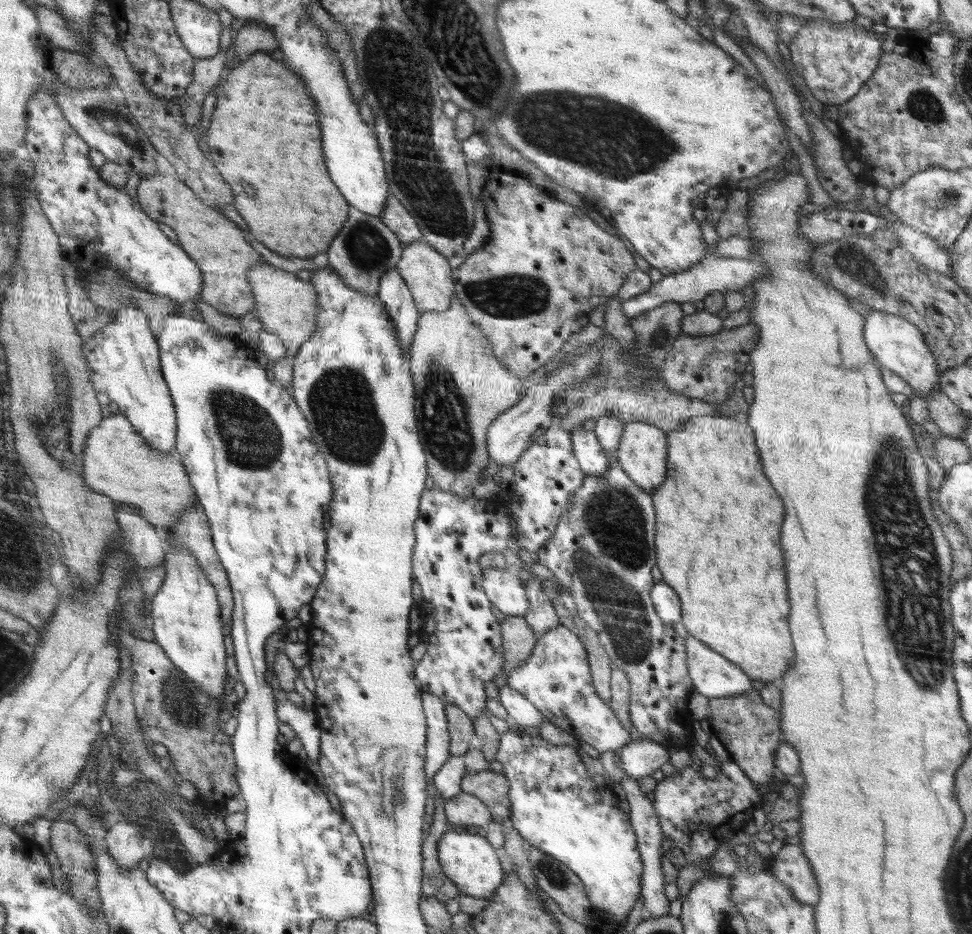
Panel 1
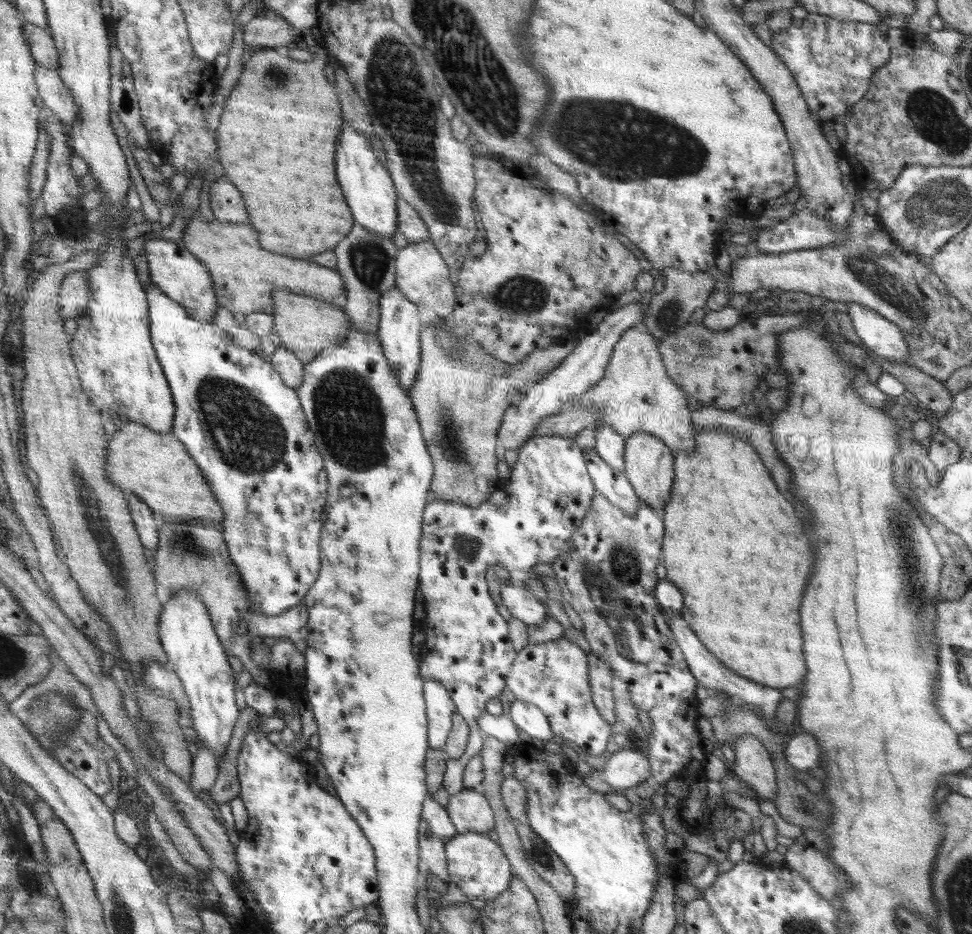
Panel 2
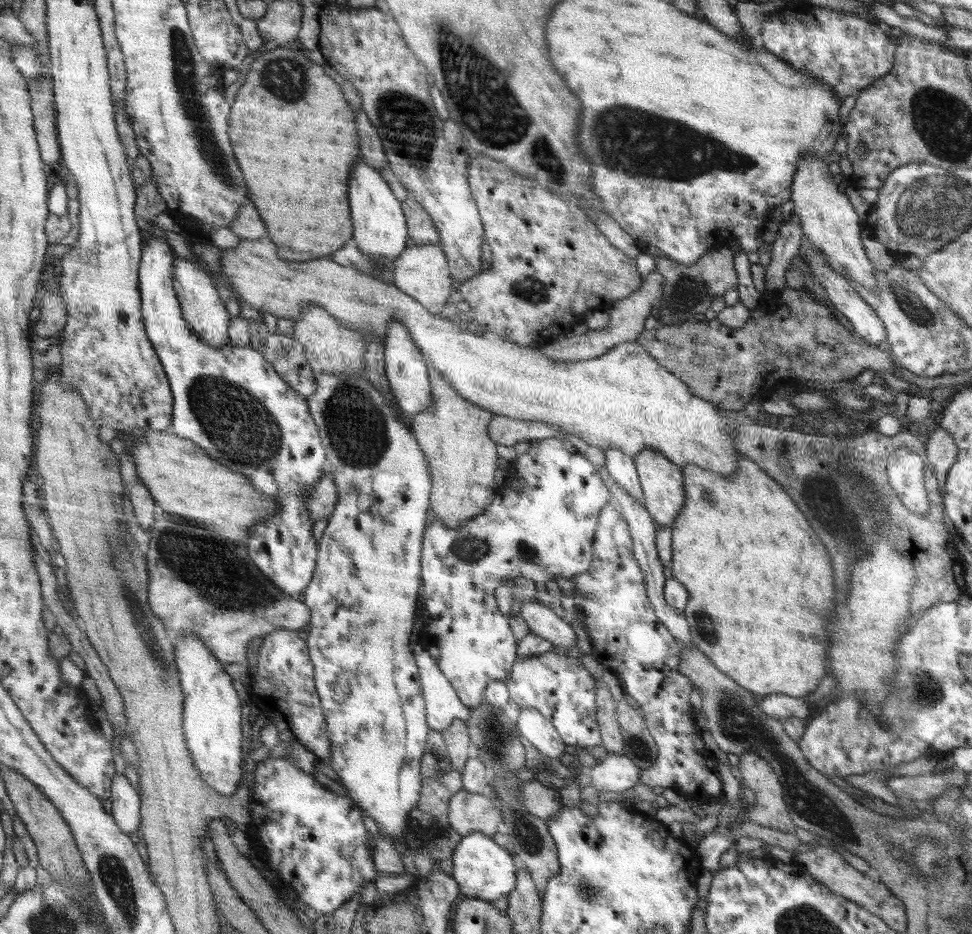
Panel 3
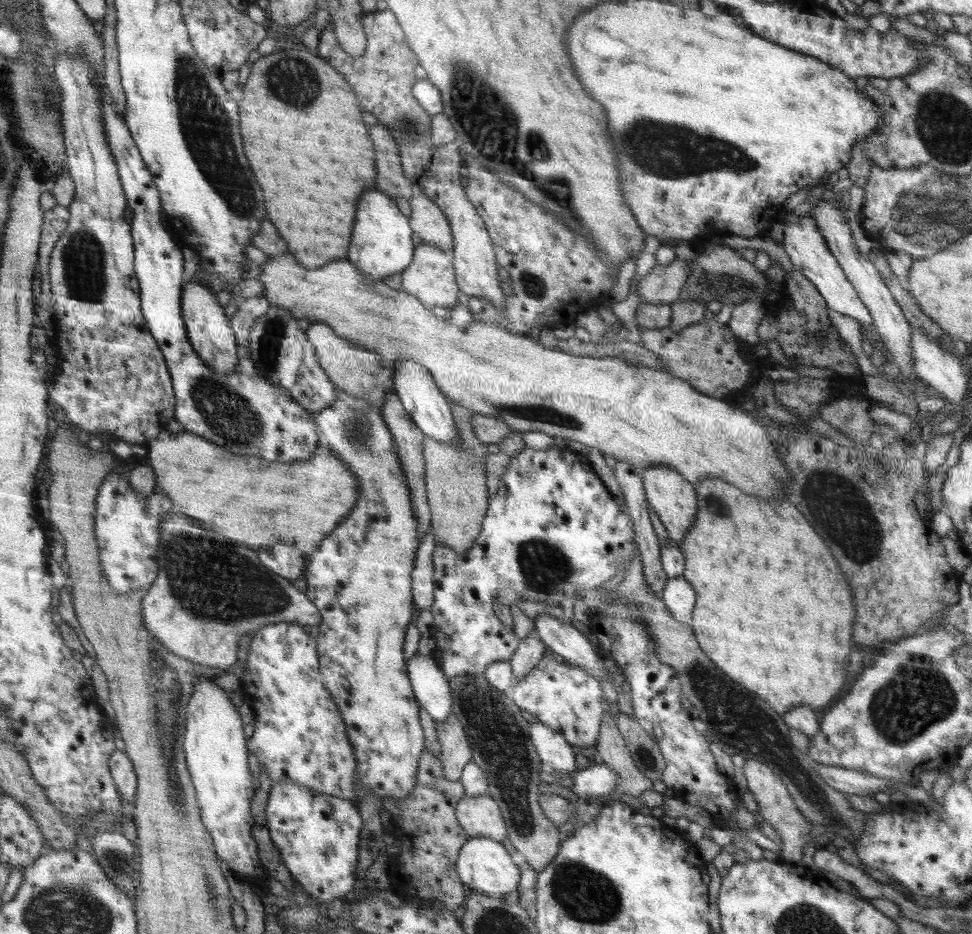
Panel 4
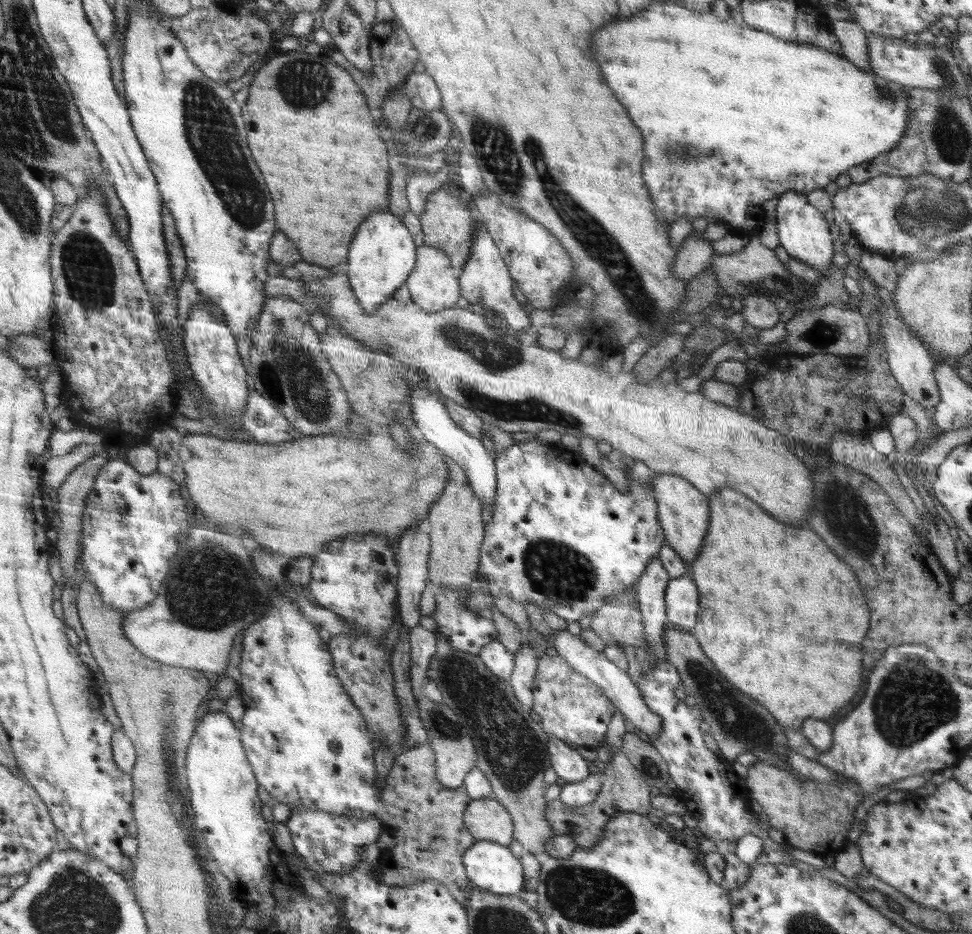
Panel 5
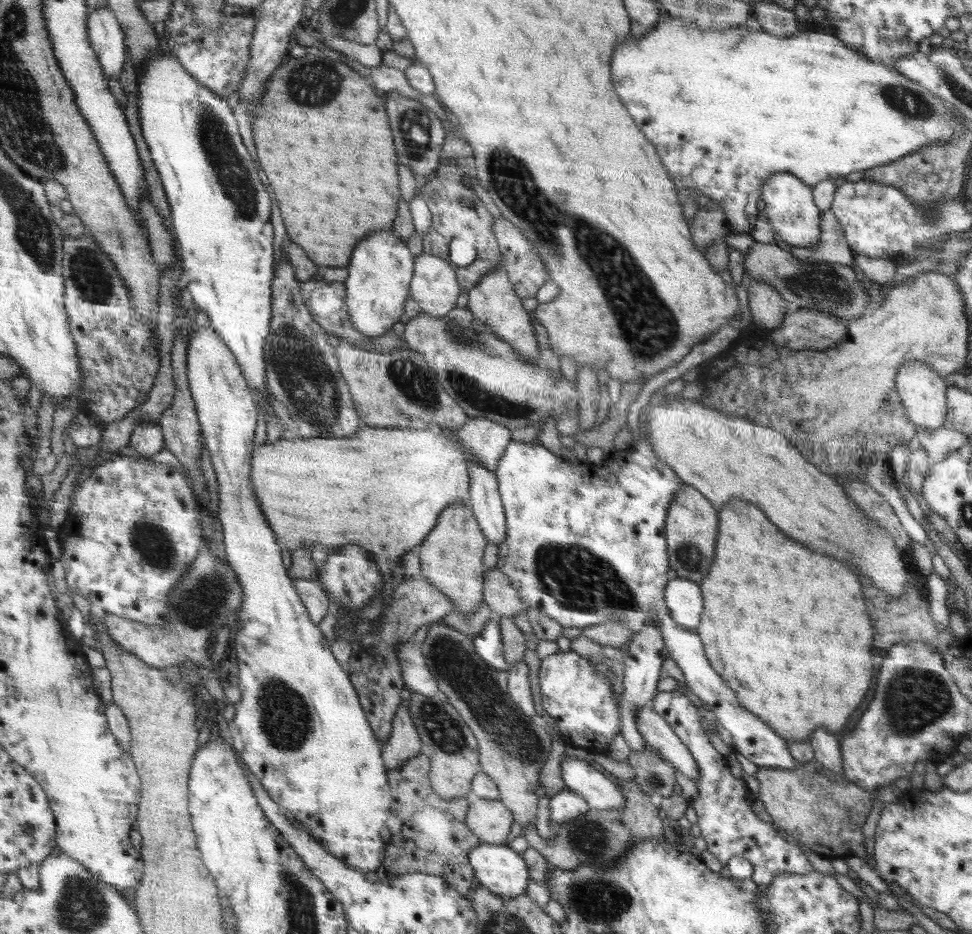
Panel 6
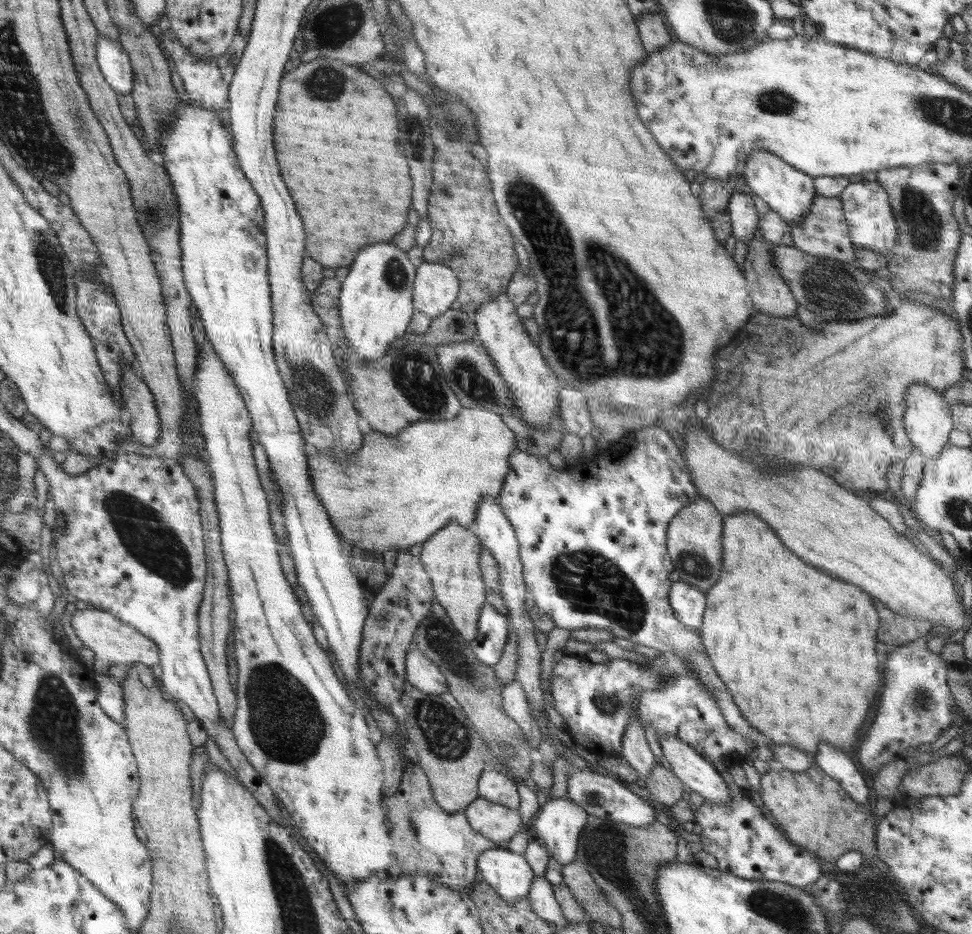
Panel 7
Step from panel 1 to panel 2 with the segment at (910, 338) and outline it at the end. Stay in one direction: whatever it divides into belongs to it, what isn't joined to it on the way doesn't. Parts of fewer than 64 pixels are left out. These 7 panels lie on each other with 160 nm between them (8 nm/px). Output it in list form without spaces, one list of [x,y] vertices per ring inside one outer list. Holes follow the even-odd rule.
[[[848,302],[848,312],[856,334],[867,348],[890,362],[909,363],[909,346],[904,331],[879,312],[871,308]]]

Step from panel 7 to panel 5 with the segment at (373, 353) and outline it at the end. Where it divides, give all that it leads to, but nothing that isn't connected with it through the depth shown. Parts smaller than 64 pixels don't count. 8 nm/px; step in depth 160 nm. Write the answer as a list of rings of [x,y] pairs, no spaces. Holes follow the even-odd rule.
[[[389,209],[374,212],[374,216],[370,216],[370,220],[366,220],[366,224],[362,224],[362,228],[358,228],[358,236],[354,236],[354,248],[350,248],[350,256],[346,261],[346,266],[348,266],[346,274],[358,302],[362,304],[362,308],[367,313],[373,313],[378,307],[381,307],[381,304],[393,297],[398,288],[402,288],[413,271],[414,264],[417,264],[414,260],[417,260],[417,254],[412,236],[408,234],[406,226],[402,224],[402,219],[393,215]]]

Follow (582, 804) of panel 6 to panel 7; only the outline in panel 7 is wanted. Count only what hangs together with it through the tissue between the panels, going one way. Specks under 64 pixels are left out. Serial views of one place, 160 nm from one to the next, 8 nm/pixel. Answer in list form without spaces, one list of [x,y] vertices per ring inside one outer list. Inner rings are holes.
[[[547,797],[534,818],[534,838],[561,864],[576,860],[579,834],[590,816],[570,797]]]

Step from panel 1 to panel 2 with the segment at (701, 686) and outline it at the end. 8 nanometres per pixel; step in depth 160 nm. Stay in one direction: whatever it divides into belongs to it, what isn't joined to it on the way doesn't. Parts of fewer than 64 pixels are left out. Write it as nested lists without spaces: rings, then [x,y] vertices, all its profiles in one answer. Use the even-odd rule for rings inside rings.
[[[681,617],[665,619],[666,624],[669,624],[670,632],[672,632],[677,646],[683,653],[684,660],[690,668],[690,673],[692,673],[694,679],[698,681],[699,685],[704,686],[708,691],[723,690],[723,692],[726,692],[730,697],[736,698],[737,701],[740,700],[742,702],[755,704],[756,708],[760,709],[765,714],[766,718],[774,716],[776,707],[783,697],[782,693],[780,693],[780,689],[762,686],[762,684],[756,684],[756,682],[738,676],[736,672],[732,672],[732,670],[726,668],[719,658],[716,658],[716,656],[708,652],[704,644],[693,634],[693,631],[684,619]]]

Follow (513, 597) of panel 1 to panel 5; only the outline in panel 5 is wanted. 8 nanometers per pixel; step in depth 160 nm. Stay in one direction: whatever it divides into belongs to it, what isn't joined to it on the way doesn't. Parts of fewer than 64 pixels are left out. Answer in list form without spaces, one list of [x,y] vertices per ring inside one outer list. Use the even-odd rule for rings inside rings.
[[[558,630],[550,641],[556,652],[565,657],[570,667],[574,671],[581,673],[584,677],[588,677],[594,685],[601,688],[613,704],[617,707],[618,712],[621,712],[626,720],[632,722],[634,726],[647,734],[650,739],[656,738],[657,732],[661,727],[661,716],[654,714],[644,702],[640,689],[634,685],[628,672],[617,668],[613,662],[610,662],[603,653],[594,650],[592,646],[588,646],[586,642],[582,642],[579,637],[573,636],[567,630]]]

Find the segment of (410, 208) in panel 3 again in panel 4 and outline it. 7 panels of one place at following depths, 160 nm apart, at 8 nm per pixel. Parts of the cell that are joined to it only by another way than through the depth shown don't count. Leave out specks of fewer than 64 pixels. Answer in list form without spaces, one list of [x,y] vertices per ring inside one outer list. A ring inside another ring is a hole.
[[[422,194],[409,200],[411,211],[410,224],[422,242],[438,245],[438,248],[450,251],[453,247],[452,228],[448,217],[434,204],[430,197]]]

